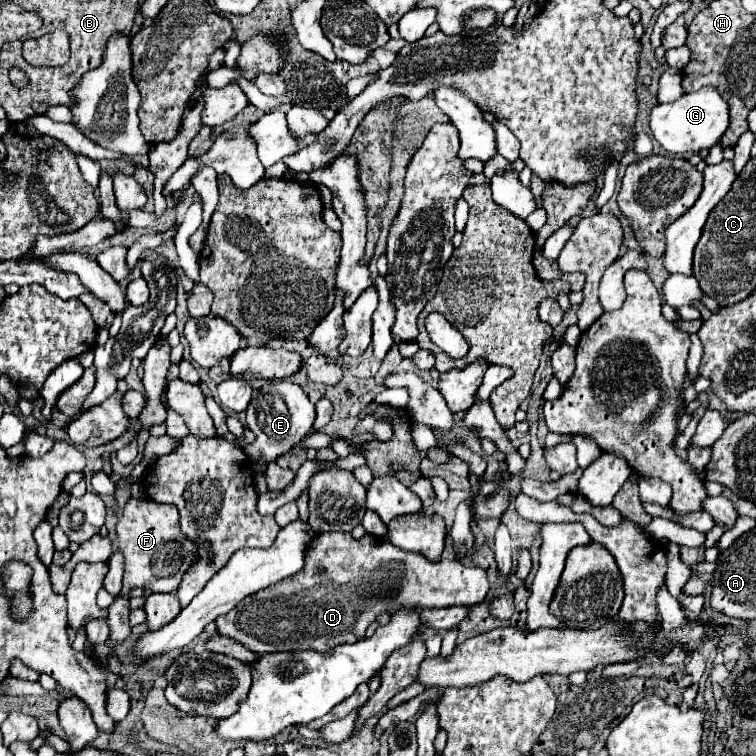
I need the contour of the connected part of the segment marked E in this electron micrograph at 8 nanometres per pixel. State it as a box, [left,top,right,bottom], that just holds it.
[243,380,315,464]

